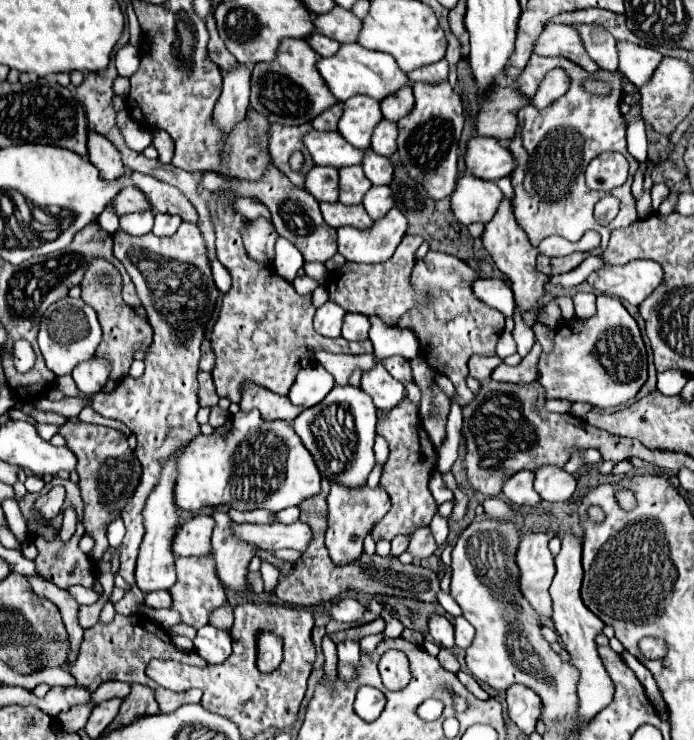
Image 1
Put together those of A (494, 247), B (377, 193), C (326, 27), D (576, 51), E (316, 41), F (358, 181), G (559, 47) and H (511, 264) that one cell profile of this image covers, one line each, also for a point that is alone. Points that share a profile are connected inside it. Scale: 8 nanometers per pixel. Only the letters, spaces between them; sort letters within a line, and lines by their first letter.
A H
B
C
D G
E
F

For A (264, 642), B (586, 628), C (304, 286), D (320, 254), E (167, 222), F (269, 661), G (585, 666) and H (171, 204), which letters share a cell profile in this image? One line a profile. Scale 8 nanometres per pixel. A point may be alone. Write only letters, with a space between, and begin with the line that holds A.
A F
B G
C
D
E
H

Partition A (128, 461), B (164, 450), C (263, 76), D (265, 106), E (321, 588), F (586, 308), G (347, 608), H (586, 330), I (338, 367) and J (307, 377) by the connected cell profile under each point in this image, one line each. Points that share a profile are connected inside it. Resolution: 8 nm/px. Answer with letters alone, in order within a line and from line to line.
A
B
C D
E
F
G
H
I
J

